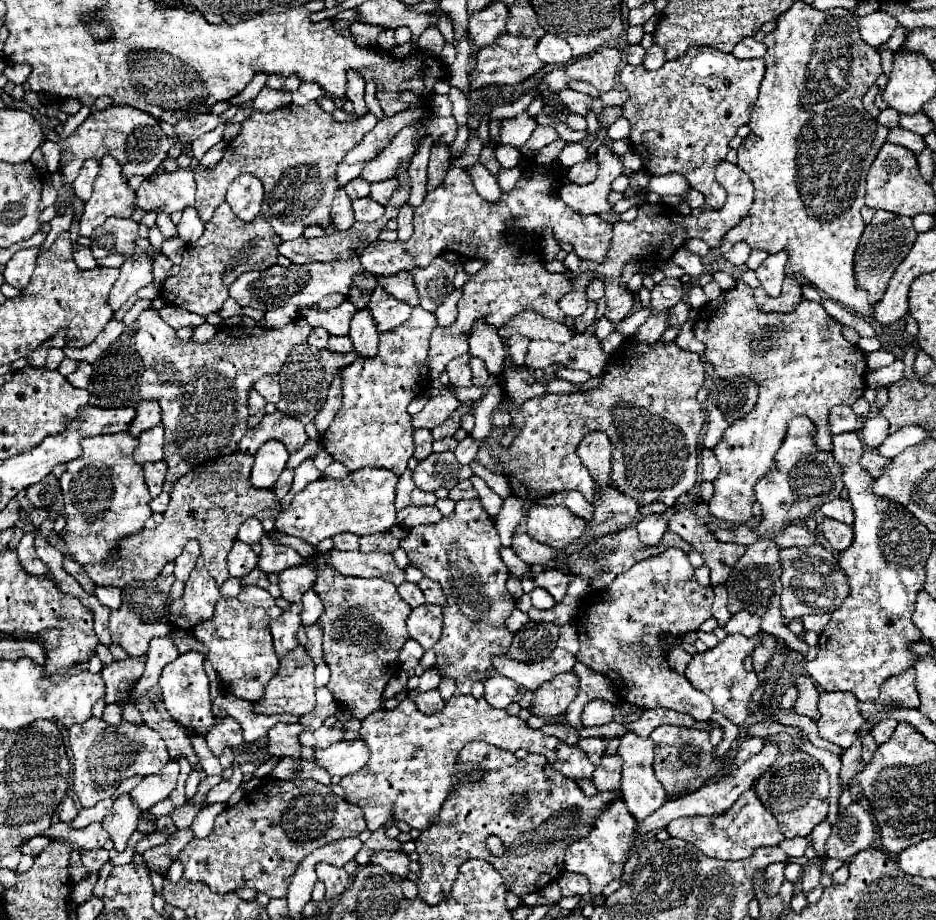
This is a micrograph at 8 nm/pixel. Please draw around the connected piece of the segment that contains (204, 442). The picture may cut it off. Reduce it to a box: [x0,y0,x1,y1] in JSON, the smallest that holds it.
[88,308,312,512]

